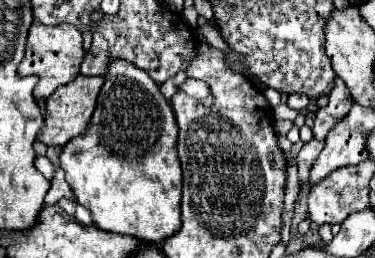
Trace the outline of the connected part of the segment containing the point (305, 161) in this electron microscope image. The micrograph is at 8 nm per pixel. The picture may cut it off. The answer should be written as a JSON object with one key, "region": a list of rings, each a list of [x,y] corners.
{"region":[[[312,137],[312,141],[308,141],[308,143],[302,147],[302,151],[298,153],[300,181],[302,181],[302,185],[304,185],[304,187],[306,187],[306,183],[308,183],[310,169],[312,169],[312,165],[314,165],[316,157],[320,155],[320,149],[324,149],[324,141],[320,141],[320,139],[314,139],[314,137]]]}

